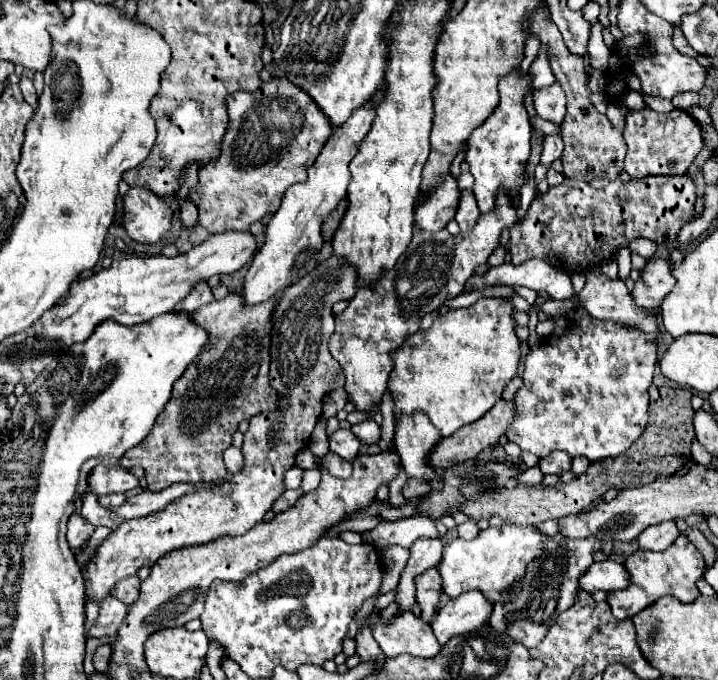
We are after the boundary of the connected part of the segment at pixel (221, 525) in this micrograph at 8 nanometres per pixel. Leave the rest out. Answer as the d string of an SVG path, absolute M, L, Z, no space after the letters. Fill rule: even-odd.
M330 256L300 282L284 290L274 310L270 384L274 390L280 390L284 406L288 408L262 412L250 418L250 428L244 434L242 446L244 470L240 474L234 474L222 486L180 496L162 512L122 522L112 530L84 566L86 602L102 602L120 580L134 576L142 566L154 566L164 554L176 548L206 544L220 536L246 534L254 524L262 522L262 516L284 492L284 472L294 466L296 452L308 444L318 416L322 414L324 394L344 386L342 368L332 360L328 340L334 332L332 304L350 300L354 292L356 270L336 256Z

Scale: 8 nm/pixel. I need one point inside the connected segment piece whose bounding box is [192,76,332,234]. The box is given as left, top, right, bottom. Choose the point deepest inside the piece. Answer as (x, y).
(241, 186)

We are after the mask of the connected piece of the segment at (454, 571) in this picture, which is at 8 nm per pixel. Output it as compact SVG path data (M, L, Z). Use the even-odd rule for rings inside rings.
M504 522L502 528L490 526L486 530L480 530L474 540L456 538L448 546L444 546L442 562L438 566L442 584L444 584L442 590L450 598L456 598L466 590L482 590L484 596L488 596L488 600L498 602L504 598L502 592L514 580L524 576L528 562L532 562L536 556L540 556L544 552L544 544L548 544L548 540L560 540L560 534L548 536L548 534L542 534L534 526L520 528L520 526L508 524L508 522Z

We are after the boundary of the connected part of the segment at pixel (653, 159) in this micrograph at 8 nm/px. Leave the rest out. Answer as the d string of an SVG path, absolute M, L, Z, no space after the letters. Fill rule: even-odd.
M640 108L640 110L628 110L626 120L622 126L622 136L628 146L628 154L624 160L624 170L632 178L644 178L644 176L674 176L684 174L696 154L702 150L702 136L698 122L684 110L674 108L668 114L654 112L652 108Z

